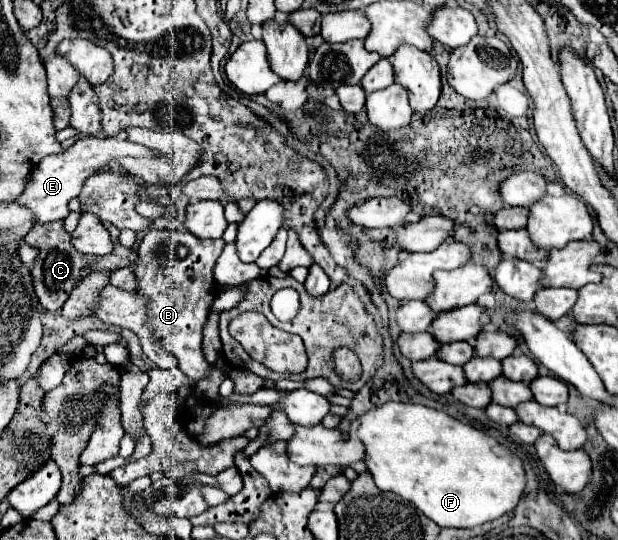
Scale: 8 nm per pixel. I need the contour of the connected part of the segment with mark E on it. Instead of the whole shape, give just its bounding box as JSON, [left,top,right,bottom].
[16,137,154,225]

